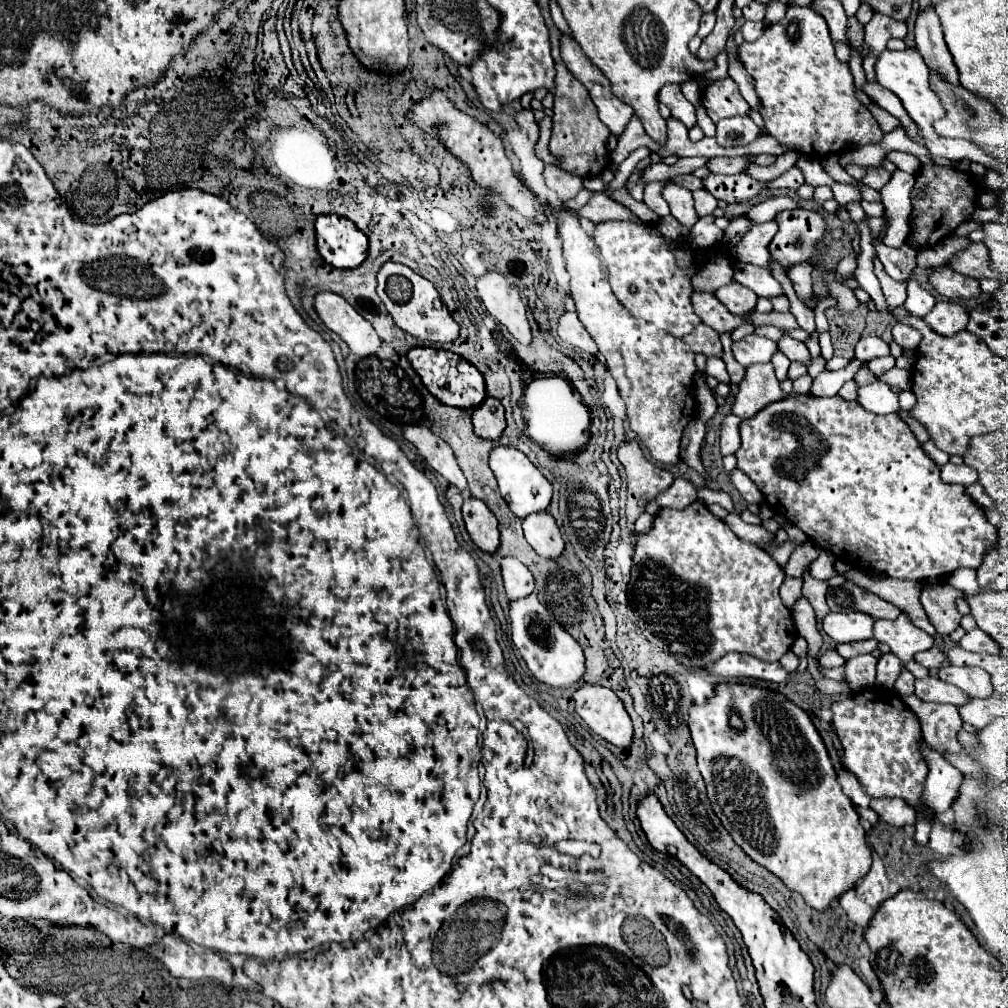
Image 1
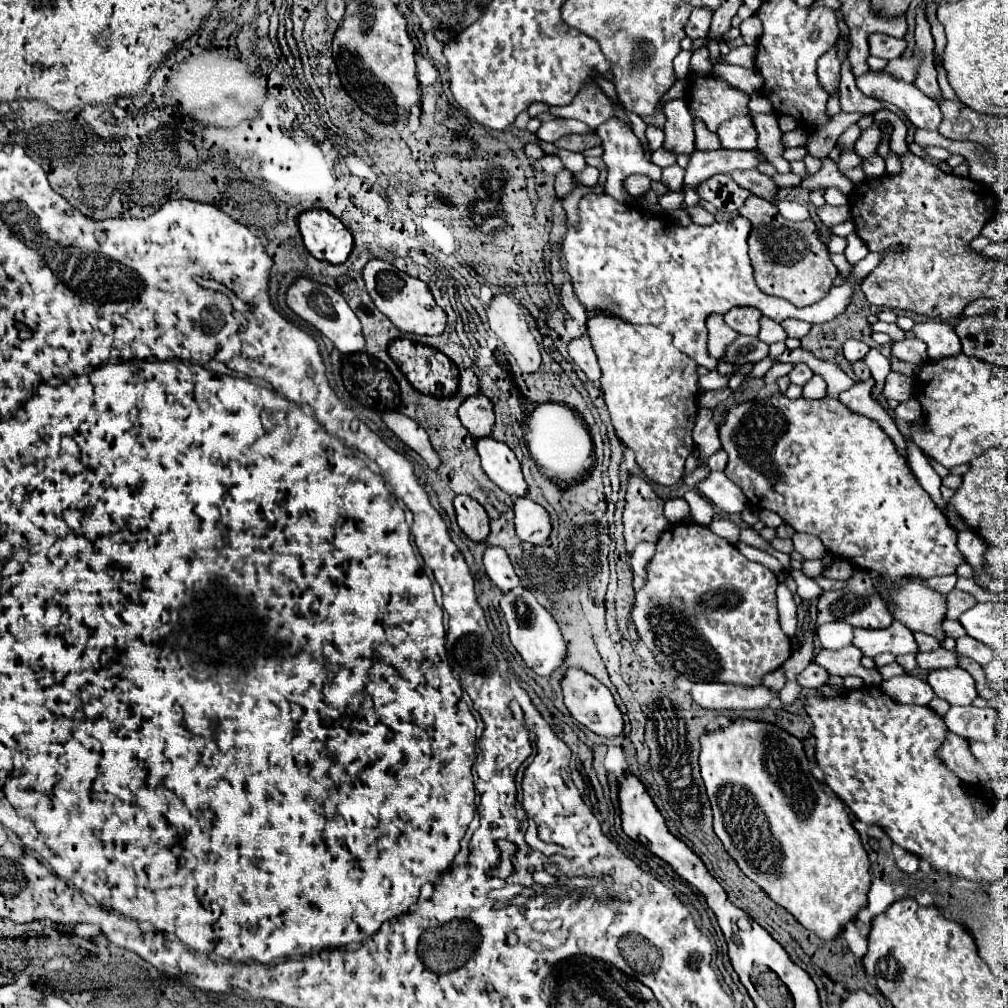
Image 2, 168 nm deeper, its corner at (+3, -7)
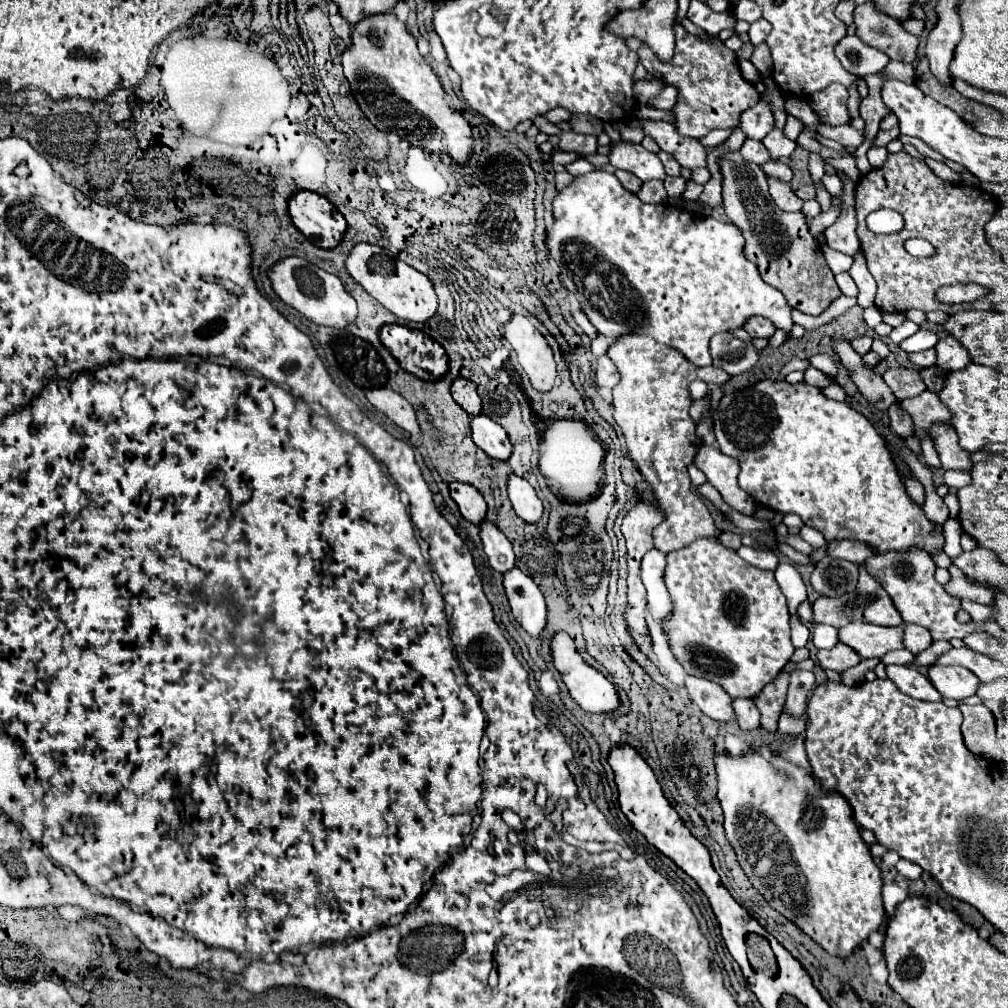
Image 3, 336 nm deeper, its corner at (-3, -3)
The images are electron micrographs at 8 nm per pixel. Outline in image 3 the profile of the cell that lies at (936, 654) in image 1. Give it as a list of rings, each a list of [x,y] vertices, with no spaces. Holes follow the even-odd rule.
[[[962,647],[962,649],[950,649],[948,653],[944,653],[938,663],[942,665],[960,665],[960,667],[966,667],[970,669],[982,683],[990,683],[998,677],[1002,677],[1004,673],[1004,665],[992,657],[986,657],[986,655],[980,655],[968,647]]]

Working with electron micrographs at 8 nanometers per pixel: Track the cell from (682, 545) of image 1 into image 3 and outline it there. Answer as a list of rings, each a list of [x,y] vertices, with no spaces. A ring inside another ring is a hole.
[[[698,539],[686,549],[672,551],[666,561],[664,579],[674,599],[674,611],[666,623],[666,641],[670,651],[690,675],[714,681],[732,699],[756,697],[762,687],[784,669],[794,653],[786,597],[782,595],[774,573],[746,563],[736,551],[726,549],[718,539]]]

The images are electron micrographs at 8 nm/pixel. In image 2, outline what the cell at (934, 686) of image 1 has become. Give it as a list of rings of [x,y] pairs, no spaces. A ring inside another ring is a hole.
[[[900,675],[884,681],[882,691],[892,697],[896,703],[914,703],[914,705],[928,705],[934,699],[932,687],[912,675]]]

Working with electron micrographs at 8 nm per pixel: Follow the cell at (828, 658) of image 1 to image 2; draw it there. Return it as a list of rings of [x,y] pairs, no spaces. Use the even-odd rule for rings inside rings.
[[[814,661],[798,675],[798,683],[800,683],[802,687],[818,689],[818,687],[822,687],[826,681],[828,681],[828,671],[826,671],[824,667],[816,665]]]

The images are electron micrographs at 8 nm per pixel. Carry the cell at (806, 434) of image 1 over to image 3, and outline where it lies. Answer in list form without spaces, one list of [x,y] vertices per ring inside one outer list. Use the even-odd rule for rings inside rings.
[[[764,379],[764,381],[758,381],[758,383],[750,385],[750,387],[744,387],[742,391],[734,391],[734,393],[724,395],[718,401],[718,405],[712,409],[710,415],[712,415],[712,423],[714,423],[712,427],[714,427],[714,435],[716,435],[716,441],[720,445],[720,451],[724,455],[736,457],[738,463],[740,463],[740,475],[738,475],[740,489],[744,489],[746,493],[750,493],[764,507],[778,509],[782,513],[796,513],[796,515],[800,515],[800,519],[808,527],[820,531],[826,537],[826,541],[834,541],[834,539],[856,539],[856,541],[870,543],[878,553],[886,553],[886,551],[906,551],[910,545],[918,545],[920,549],[924,549],[928,553],[934,553],[934,551],[940,551],[942,549],[942,545],[944,545],[942,527],[930,523],[926,519],[924,511],[906,495],[906,487],[904,487],[902,479],[898,477],[898,469],[894,467],[894,457],[890,455],[886,441],[880,437],[880,433],[874,429],[874,425],[862,413],[854,411],[848,403],[836,403],[832,399],[826,399],[818,387],[812,387],[812,385],[806,385],[806,383],[790,385],[786,381],[770,381],[770,379]]]

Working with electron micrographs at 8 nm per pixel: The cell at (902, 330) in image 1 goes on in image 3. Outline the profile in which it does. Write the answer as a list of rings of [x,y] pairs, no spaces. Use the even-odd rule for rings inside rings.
[[[926,349],[926,351],[920,351],[920,353],[912,353],[908,357],[920,369],[926,369],[926,367],[936,365],[936,351],[934,349]]]

